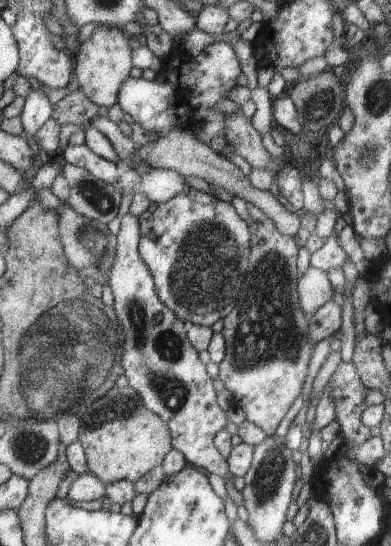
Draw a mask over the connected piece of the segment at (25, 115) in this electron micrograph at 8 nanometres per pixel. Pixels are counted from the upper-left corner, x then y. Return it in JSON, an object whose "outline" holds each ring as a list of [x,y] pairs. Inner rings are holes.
{"outline":[[[31,89],[26,97],[20,114],[24,128],[23,134],[35,134],[49,121],[54,114],[54,106],[51,105],[47,94],[43,89]]]}

